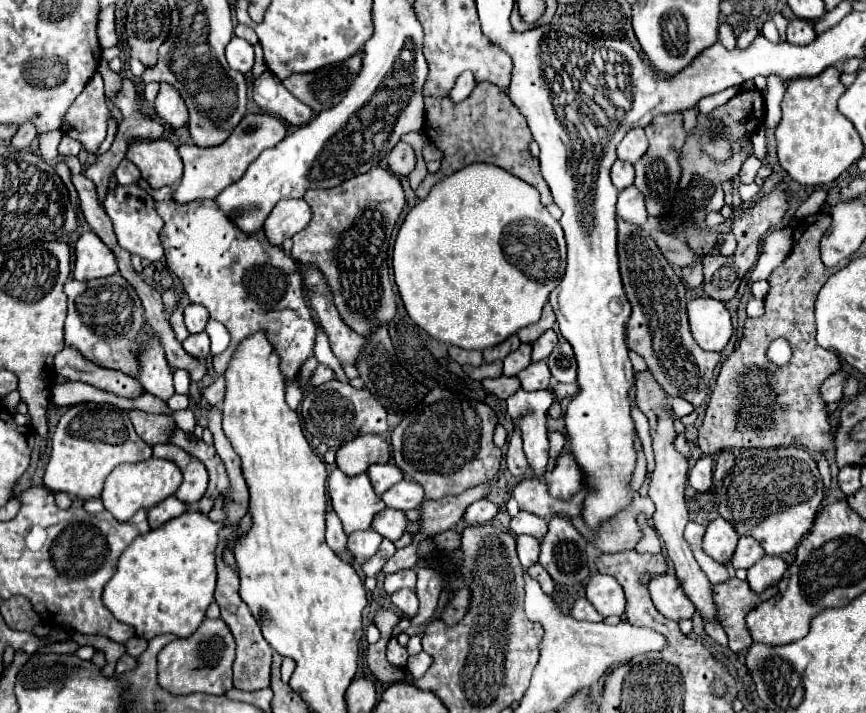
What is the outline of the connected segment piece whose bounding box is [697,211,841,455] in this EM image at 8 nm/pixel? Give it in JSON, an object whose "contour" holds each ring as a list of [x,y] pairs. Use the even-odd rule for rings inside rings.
{"contour":[[[823,211],[797,221],[789,257],[767,279],[769,293],[765,295],[765,315],[759,319],[745,319],[741,341],[721,365],[697,437],[697,447],[705,455],[721,453],[723,449],[785,447],[785,437],[797,437],[797,447],[819,451],[821,455],[829,455],[835,447],[827,403],[823,403],[819,389],[829,375],[841,369],[841,363],[833,351],[823,349],[815,341],[817,325],[813,315],[819,289],[829,275],[839,269],[829,269],[821,263],[819,239],[830,225],[831,216]],[[779,337],[793,349],[791,361],[783,367],[773,365],[767,357],[769,343]]]}

